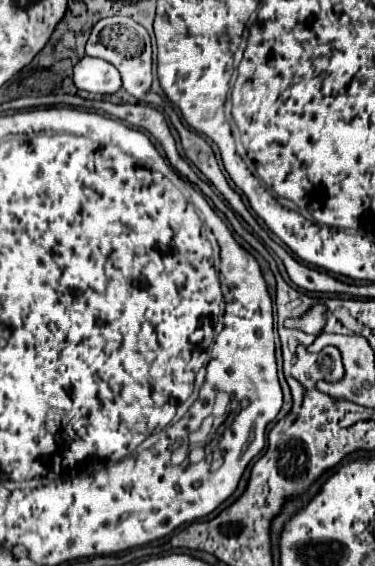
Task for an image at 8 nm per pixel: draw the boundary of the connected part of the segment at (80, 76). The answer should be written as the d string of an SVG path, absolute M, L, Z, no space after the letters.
M84 56L74 66L74 84L78 90L86 90L92 94L114 94L120 90L122 80L120 74L110 62Z

